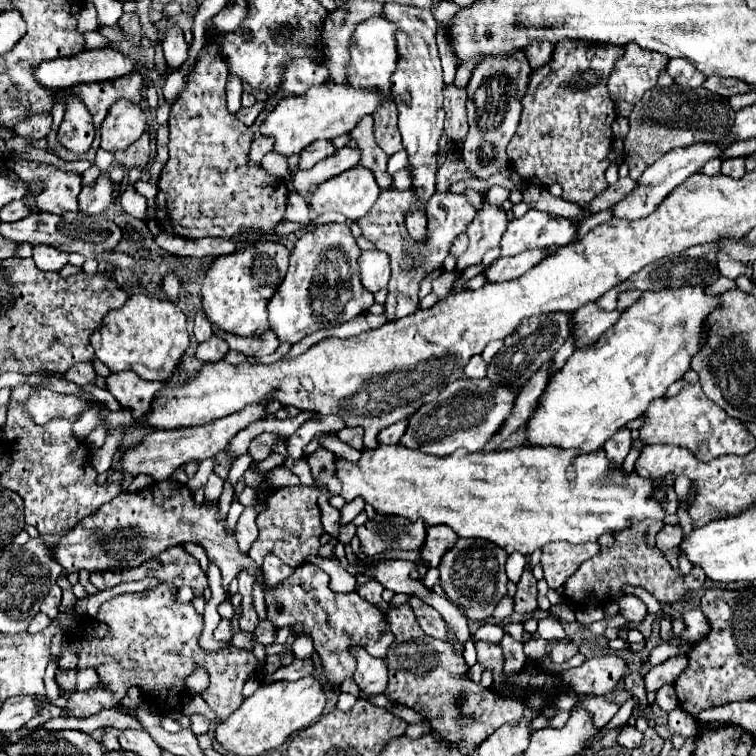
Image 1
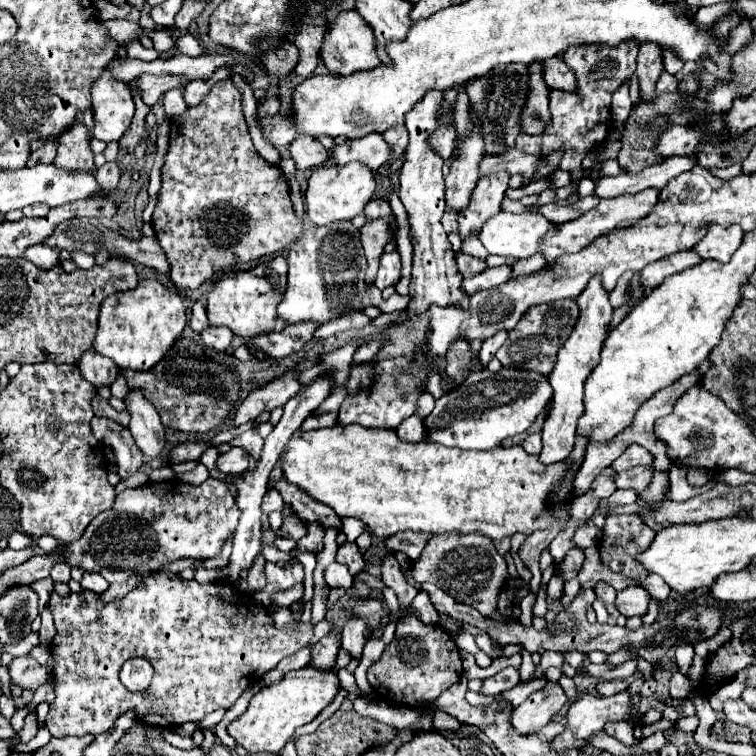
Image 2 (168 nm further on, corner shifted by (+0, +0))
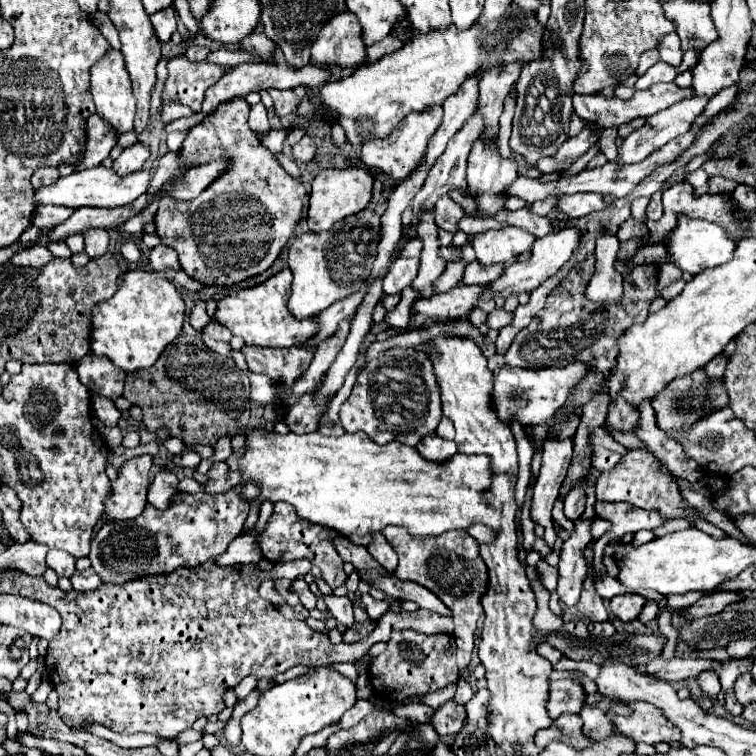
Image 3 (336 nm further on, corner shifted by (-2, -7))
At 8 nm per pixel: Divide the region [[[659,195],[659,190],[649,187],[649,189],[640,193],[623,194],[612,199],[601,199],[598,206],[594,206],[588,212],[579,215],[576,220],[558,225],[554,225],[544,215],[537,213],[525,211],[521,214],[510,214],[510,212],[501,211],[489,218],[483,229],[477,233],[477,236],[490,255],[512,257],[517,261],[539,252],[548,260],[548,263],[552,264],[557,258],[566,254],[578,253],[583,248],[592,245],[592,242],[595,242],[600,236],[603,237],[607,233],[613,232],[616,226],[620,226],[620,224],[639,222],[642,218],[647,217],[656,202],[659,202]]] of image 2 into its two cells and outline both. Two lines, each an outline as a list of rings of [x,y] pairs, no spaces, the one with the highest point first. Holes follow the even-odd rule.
[[[652,187],[636,194],[623,194],[620,197],[612,199],[601,199],[598,206],[594,206],[588,212],[579,215],[576,220],[563,222],[555,225],[549,233],[547,233],[541,242],[537,252],[542,254],[548,263],[553,263],[566,254],[575,254],[583,250],[583,248],[592,245],[600,236],[607,235],[613,232],[616,226],[620,224],[628,224],[628,222],[639,222],[642,218],[647,217],[651,213],[656,202],[659,202],[659,190],[654,190]]]
[[[501,211],[489,218],[483,229],[477,233],[477,236],[490,255],[496,254],[502,257],[512,257],[517,261],[536,254],[537,249],[539,249],[539,242],[554,227],[555,225],[545,218],[544,215],[528,211],[521,214],[510,214],[510,212]]]

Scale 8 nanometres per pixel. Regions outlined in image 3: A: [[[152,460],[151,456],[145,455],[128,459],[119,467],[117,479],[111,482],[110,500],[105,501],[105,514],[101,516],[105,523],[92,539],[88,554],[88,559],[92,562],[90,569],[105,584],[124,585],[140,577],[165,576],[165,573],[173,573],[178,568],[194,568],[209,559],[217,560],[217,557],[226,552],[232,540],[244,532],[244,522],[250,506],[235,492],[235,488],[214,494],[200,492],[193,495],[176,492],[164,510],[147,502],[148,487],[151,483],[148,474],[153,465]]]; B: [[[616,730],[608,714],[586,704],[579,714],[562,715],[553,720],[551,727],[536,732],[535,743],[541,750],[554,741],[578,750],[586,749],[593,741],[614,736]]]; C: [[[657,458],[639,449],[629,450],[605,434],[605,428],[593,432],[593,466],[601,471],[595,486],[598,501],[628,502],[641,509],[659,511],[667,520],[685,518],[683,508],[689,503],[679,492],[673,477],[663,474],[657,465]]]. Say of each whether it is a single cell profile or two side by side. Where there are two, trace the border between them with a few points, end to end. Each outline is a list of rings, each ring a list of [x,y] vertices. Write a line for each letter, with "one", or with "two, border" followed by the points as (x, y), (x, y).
A: two, border (147, 502), (133, 518), (105, 522)
B: two, border (579, 714), (582, 720), (582, 731), (593, 740)
C: two, border (629, 450), (612, 470), (601, 472)

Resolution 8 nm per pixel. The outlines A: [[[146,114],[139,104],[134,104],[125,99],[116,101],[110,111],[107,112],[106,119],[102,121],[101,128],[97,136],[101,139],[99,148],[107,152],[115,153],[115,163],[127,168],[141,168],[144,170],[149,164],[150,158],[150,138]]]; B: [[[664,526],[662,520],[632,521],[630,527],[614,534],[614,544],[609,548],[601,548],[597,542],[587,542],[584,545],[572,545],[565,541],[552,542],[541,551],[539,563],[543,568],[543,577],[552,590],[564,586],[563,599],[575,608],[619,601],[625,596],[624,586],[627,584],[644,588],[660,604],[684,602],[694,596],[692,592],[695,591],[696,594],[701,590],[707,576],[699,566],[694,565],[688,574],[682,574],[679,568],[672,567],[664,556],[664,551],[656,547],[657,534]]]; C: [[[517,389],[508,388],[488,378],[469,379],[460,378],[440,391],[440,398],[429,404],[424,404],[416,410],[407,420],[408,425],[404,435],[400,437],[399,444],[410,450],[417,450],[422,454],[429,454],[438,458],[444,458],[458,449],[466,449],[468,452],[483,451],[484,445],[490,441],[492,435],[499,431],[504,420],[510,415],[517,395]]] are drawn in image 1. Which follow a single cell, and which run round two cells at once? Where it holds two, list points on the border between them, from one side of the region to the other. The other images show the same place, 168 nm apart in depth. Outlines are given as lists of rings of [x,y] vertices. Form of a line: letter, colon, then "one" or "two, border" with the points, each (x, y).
A: two, border (147, 132), (124, 149), (114, 152)
B: two, border (601, 549), (588, 557), (563, 585)
C: one

